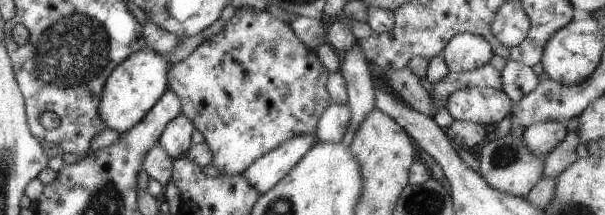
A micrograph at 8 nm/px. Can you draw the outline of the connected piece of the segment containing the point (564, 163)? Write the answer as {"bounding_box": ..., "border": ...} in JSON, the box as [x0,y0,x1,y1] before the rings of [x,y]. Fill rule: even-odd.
{"bounding_box":[542,117,581,178],"border":[[[578,117],[572,118],[571,123],[568,123],[566,138],[545,157],[542,178],[558,178],[563,170],[579,159],[576,155],[577,147],[581,143],[578,123]]]}

